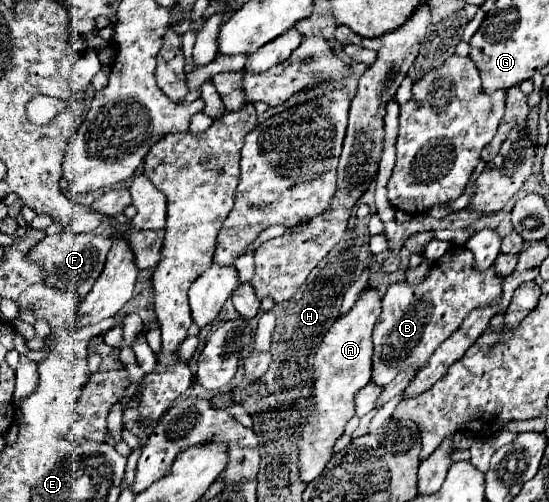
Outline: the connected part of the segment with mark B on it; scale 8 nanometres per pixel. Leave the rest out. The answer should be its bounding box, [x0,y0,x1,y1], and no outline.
[372,246,504,386]

